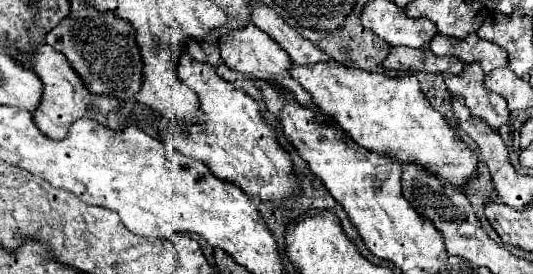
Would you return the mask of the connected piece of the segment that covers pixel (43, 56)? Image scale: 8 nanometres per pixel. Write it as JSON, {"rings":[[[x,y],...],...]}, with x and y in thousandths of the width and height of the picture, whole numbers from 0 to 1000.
{"rings":[[[73,161],[66,168],[66,204],[62,204],[62,255],[73,270],[77,299],[81,299],[81,365],[73,380],[73,394],[66,401],[66,453],[69,467],[99,504],[99,511],[114,511],[126,496],[129,460],[148,438],[148,431],[167,431],[167,438],[182,438],[186,453],[197,453],[197,467],[212,467],[216,482],[227,482],[227,467],[238,467],[242,453],[253,453],[253,438],[246,423],[227,423],[227,365],[220,365],[216,350],[182,350],[171,343],[159,321],[159,299],[148,285],[148,270],[133,248],[133,234],[122,219],[122,204],[107,182],[99,182],[92,161]]]}

